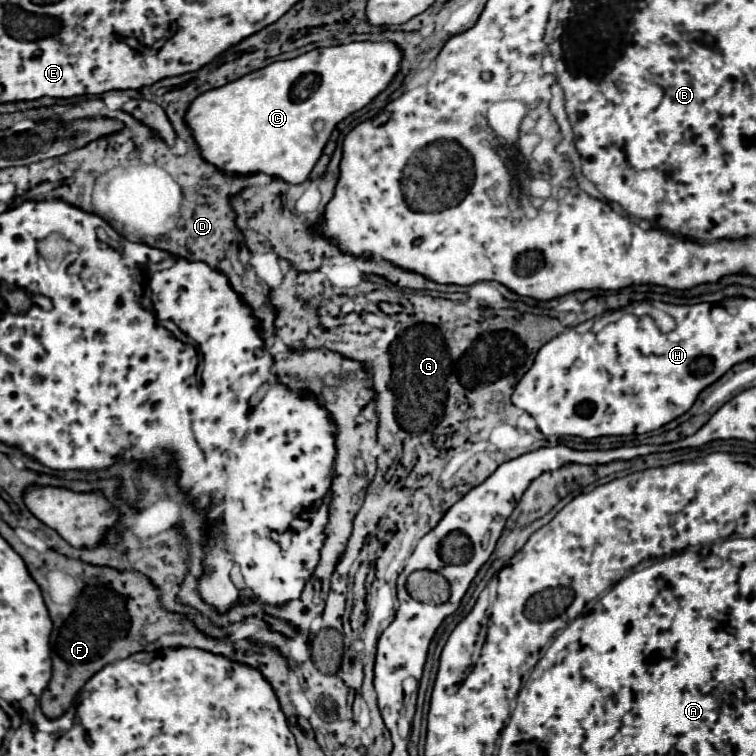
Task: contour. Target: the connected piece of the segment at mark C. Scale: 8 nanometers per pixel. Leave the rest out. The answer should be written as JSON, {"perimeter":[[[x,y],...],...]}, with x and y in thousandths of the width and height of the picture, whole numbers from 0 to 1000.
{"perimeter":[[[463,56],[439,63],[418,63],[376,82],[360,82],[352,90],[331,95],[294,116],[265,124],[246,148],[246,164],[254,169],[267,196],[267,209],[294,228],[304,230],[354,230],[384,243],[402,241],[447,161],[487,140],[526,98],[534,77],[524,56]]]}

